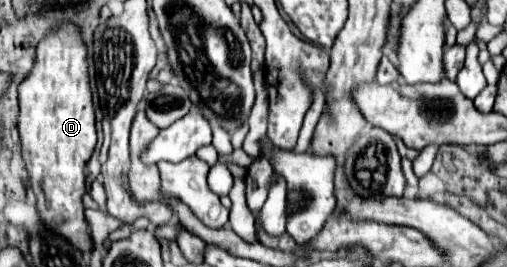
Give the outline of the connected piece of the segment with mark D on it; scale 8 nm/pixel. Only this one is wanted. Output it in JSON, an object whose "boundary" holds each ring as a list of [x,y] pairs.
{"boundary":[[[60,23],[58,29],[38,43],[34,69],[18,85],[18,93],[18,133],[28,181],[34,191],[42,189],[46,199],[42,205],[38,203],[40,219],[46,221],[46,225],[54,225],[54,229],[58,229],[64,237],[70,237],[78,249],[88,251],[92,241],[84,219],[82,195],[86,193],[84,167],[96,145],[96,121],[88,79],[88,51],[76,23]]]}

